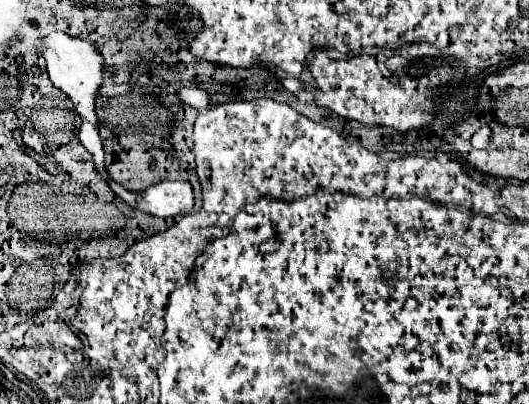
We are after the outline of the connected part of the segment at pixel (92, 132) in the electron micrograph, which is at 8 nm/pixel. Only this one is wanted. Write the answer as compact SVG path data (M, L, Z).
M51 33L49 37L45 37L41 41L39 49L43 51L43 57L47 61L47 71L49 71L51 83L57 89L61 89L63 93L67 93L69 99L73 101L75 109L79 111L79 115L83 119L79 139L87 147L87 151L93 155L97 171L101 171L101 137L99 137L99 121L95 115L95 99L97 99L99 89L103 85L105 59L101 57L99 49L91 41L75 39L75 37L69 37L65 33Z

